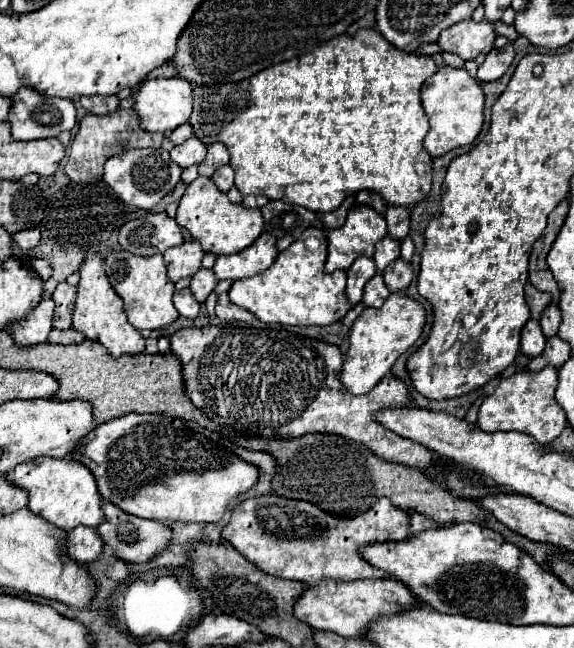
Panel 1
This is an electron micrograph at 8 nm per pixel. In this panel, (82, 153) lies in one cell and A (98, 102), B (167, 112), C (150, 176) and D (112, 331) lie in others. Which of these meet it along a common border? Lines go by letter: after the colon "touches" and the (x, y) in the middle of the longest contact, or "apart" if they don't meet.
A: touches (103, 113)
B: touches (142, 128)
C: touches (123, 151)
D: apart

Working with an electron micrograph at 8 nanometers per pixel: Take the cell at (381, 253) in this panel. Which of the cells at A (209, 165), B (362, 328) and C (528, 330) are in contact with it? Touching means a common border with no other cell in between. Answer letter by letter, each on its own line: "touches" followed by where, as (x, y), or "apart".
A: apart
B: apart
C: apart

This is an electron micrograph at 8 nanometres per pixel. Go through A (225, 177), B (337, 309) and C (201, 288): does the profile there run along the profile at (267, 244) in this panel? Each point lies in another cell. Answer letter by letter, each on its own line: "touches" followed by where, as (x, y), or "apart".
A: apart
B: touches (259, 273)
C: touches (215, 275)

